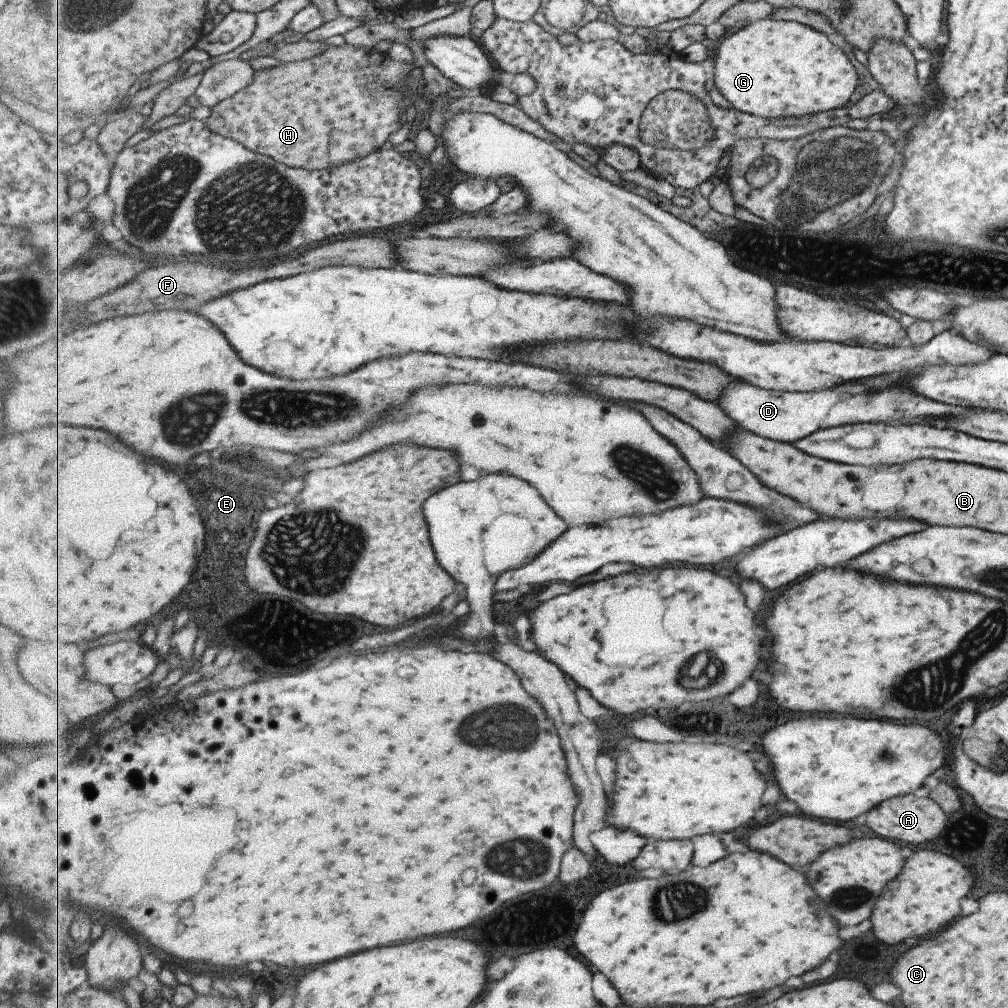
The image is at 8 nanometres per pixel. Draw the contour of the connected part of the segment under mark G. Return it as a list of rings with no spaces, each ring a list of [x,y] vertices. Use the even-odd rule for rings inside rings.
[[[770,16],[752,22],[727,36],[715,50],[713,74],[715,86],[736,110],[767,119],[800,117],[841,108],[855,88],[855,70],[826,36],[798,21],[779,21]]]

